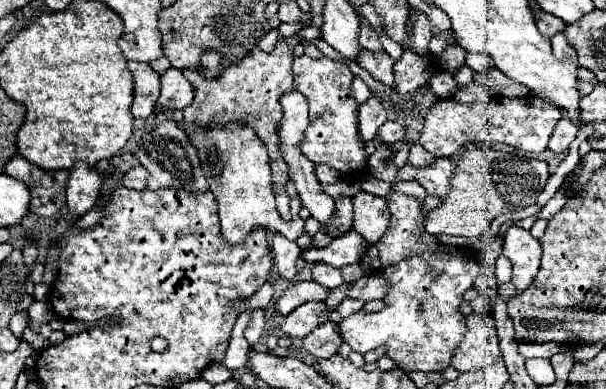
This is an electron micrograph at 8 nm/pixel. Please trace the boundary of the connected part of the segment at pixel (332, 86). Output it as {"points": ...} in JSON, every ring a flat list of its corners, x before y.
{"points":[[301,56,293,62,293,76,295,90,301,92,309,102,309,128,301,142,303,154,315,164,335,168,343,178,359,178,367,166,367,152,357,136,359,104,351,92,351,82,355,78,353,72,341,60,313,60,309,56]]}

